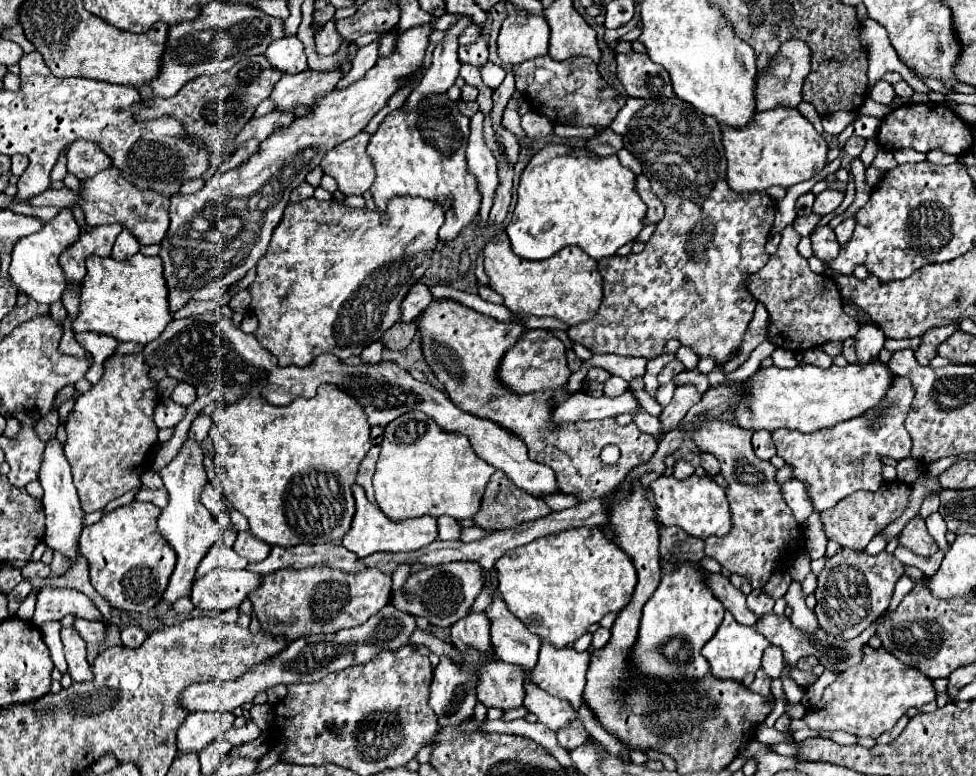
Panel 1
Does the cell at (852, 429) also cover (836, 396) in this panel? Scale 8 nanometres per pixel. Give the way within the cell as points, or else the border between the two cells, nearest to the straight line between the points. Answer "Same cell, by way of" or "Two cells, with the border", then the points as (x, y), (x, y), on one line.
Two cells, with the border (810, 433), (825, 428), (833, 428), (833, 426), (841, 422), (864, 416), (867, 412), (878, 408), (878, 405), (883, 401)

